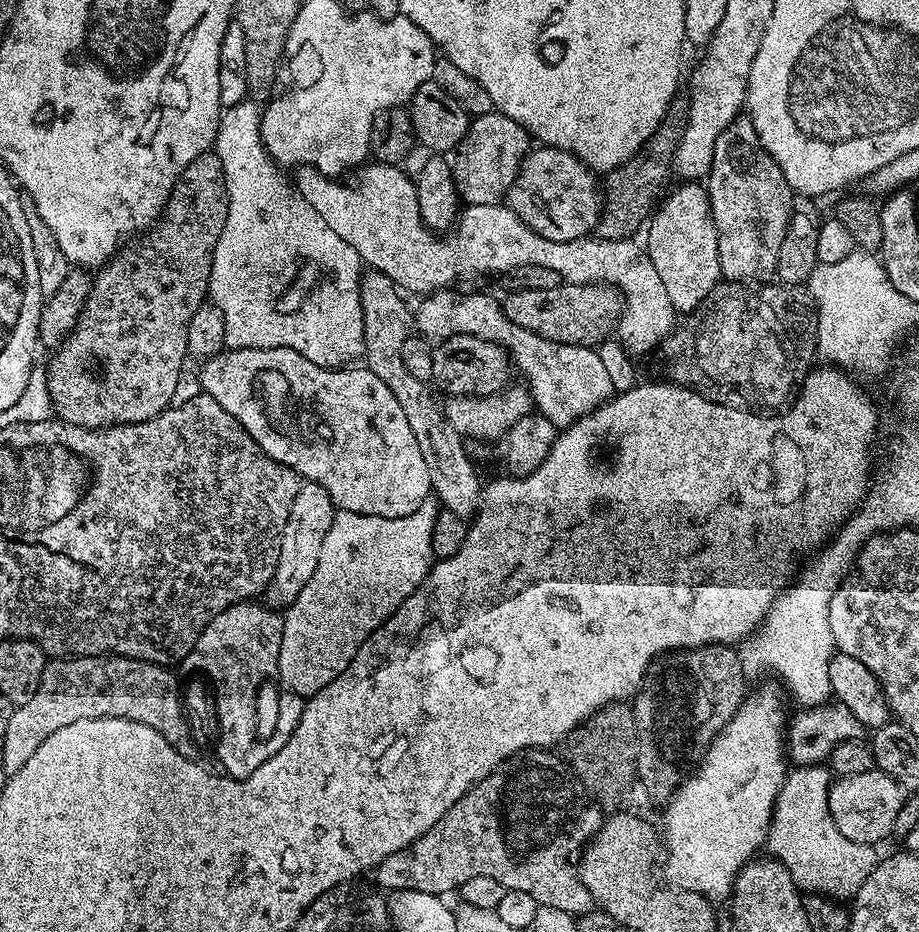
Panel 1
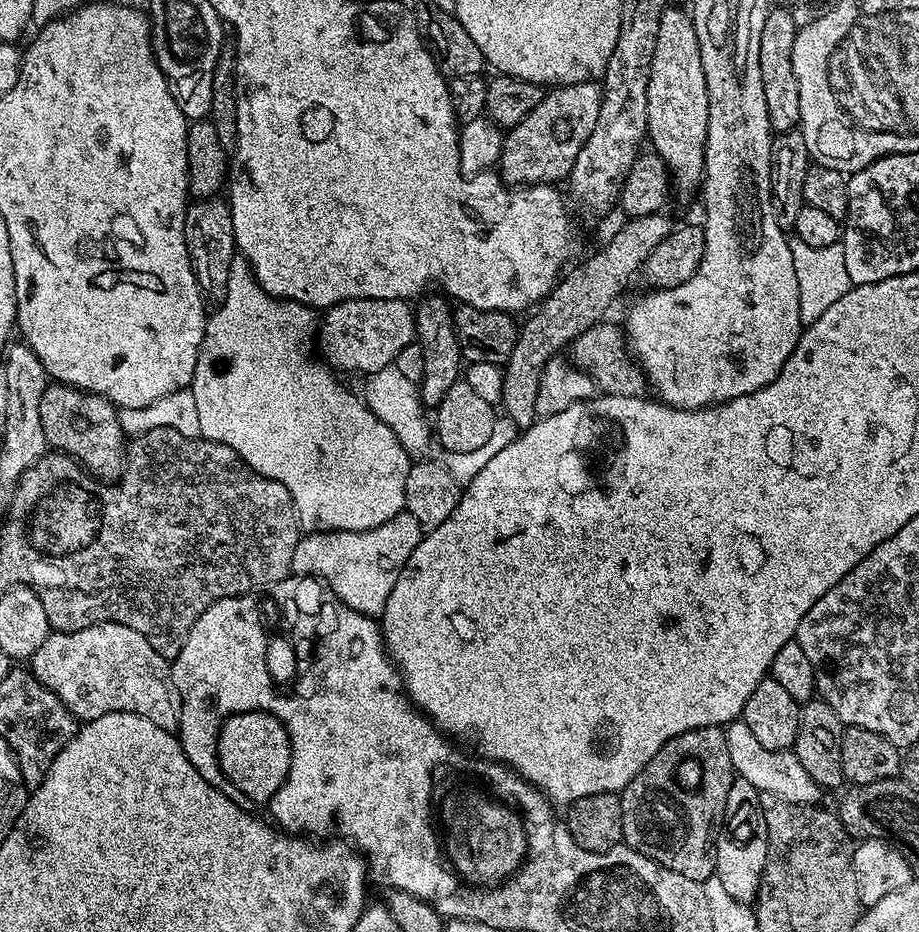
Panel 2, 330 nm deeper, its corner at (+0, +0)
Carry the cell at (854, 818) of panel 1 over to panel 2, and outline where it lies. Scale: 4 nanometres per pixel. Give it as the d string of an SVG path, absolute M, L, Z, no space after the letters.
M743 719L734 720L727 725L724 737L729 762L732 764L733 773L739 779L750 782L750 786L757 788L760 793L778 794L778 798L786 798L786 802L813 806L821 803L821 786L818 782L814 782L814 778L810 778L810 774L806 774L806 766L802 766L802 762L798 762L795 751L766 750L762 746L762 742L758 742L758 738L754 738L750 726L746 726Z

